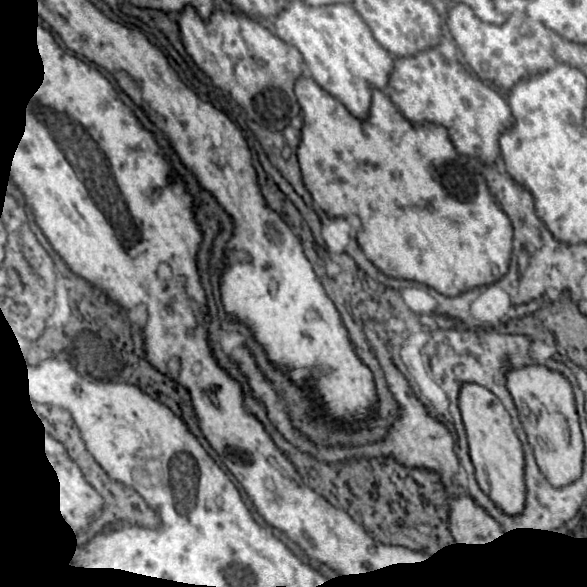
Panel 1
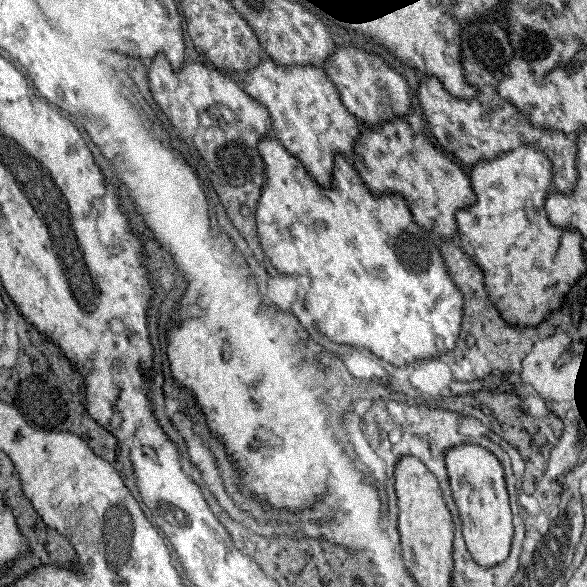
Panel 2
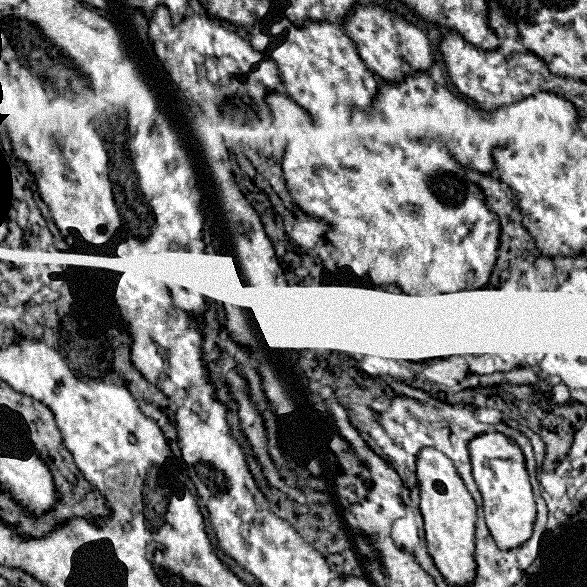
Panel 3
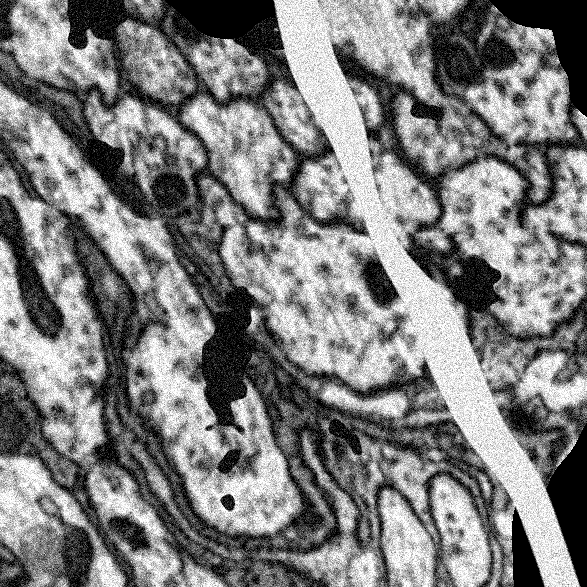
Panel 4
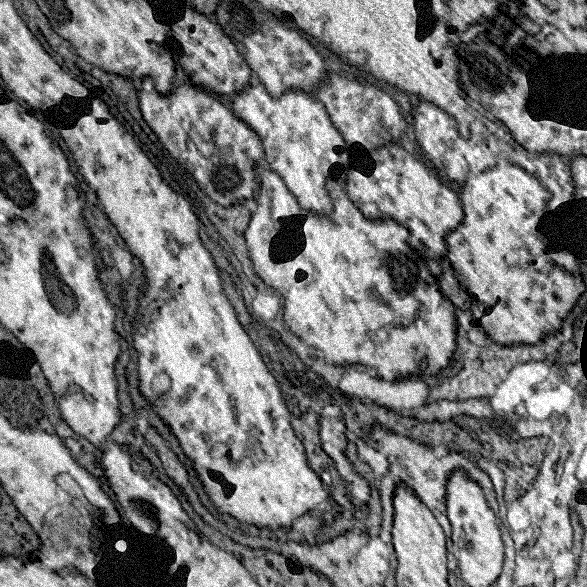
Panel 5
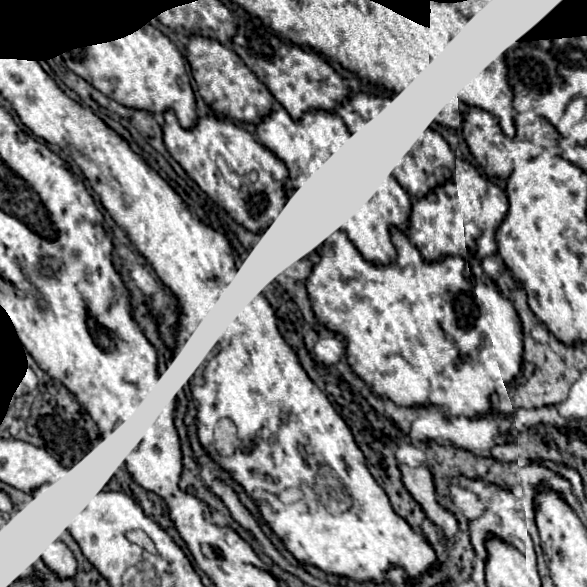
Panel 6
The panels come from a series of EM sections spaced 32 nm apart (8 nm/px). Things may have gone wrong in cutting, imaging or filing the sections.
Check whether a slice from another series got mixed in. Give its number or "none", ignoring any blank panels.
none

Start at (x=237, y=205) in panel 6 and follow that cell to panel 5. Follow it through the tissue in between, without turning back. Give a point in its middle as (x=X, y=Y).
(x=232, y=177)

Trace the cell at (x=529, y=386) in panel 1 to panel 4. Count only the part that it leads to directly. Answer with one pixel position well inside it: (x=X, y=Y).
(x=467, y=549)

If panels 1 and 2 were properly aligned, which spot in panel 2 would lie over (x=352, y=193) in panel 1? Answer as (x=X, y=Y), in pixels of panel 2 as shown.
(x=306, y=252)

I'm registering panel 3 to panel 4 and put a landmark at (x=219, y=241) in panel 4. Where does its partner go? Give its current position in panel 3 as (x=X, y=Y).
(x=283, y=157)

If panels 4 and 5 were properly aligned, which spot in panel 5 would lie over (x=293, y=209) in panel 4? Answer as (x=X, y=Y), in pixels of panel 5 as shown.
(x=342, y=200)

